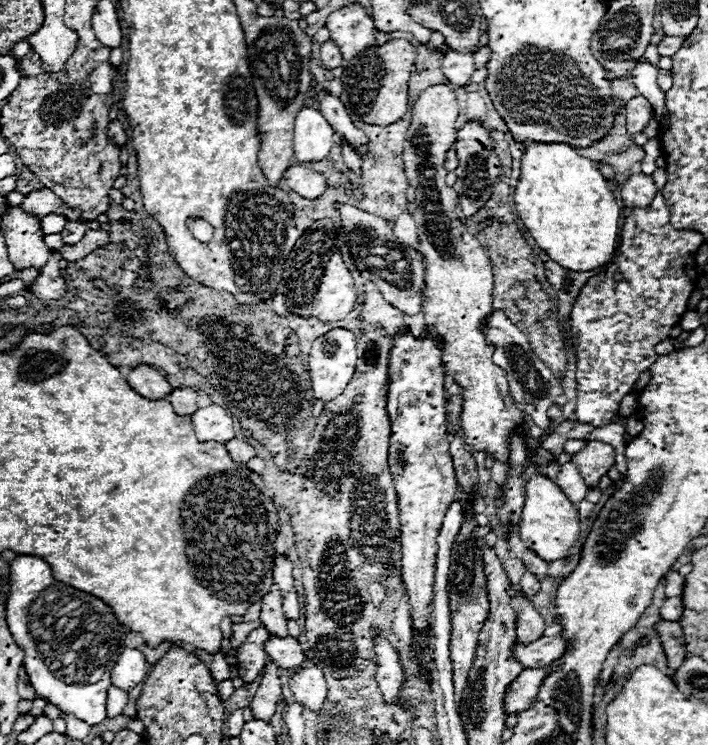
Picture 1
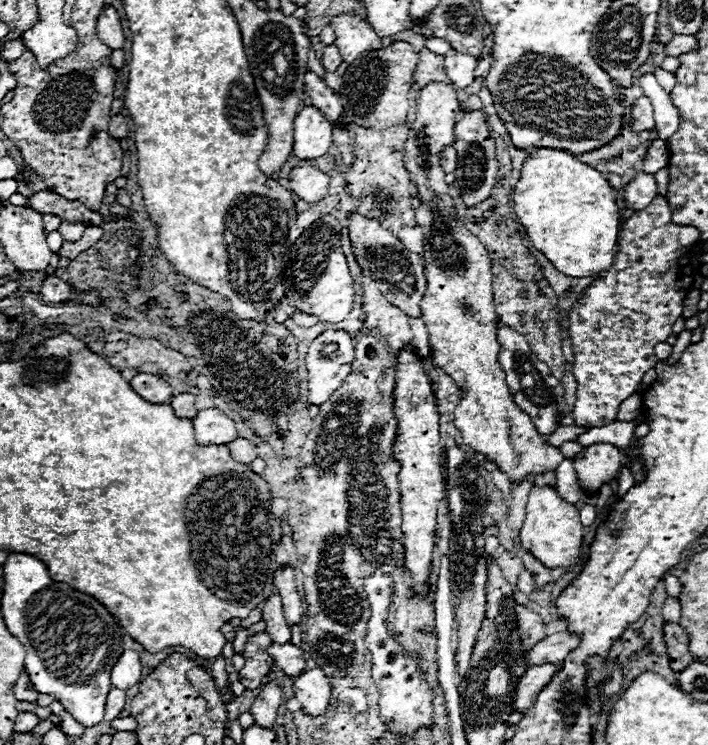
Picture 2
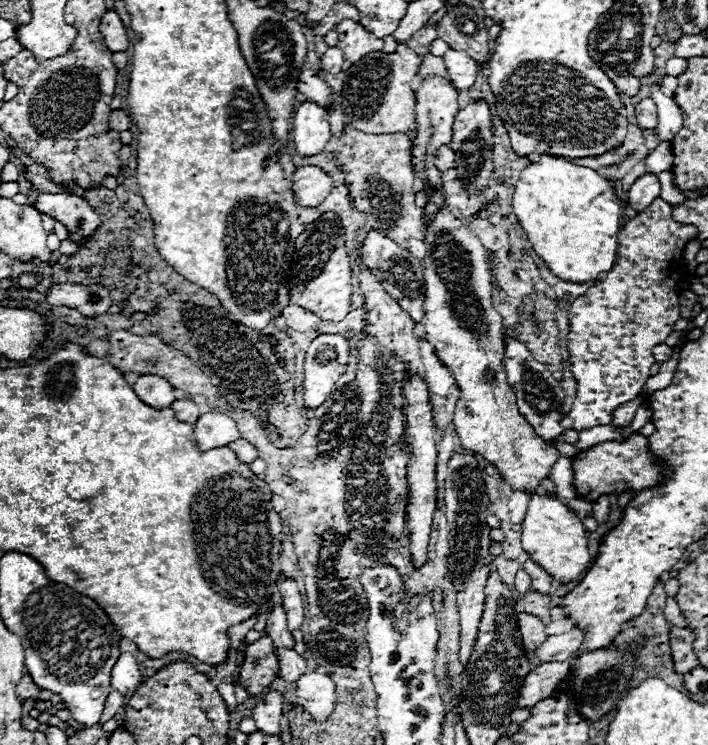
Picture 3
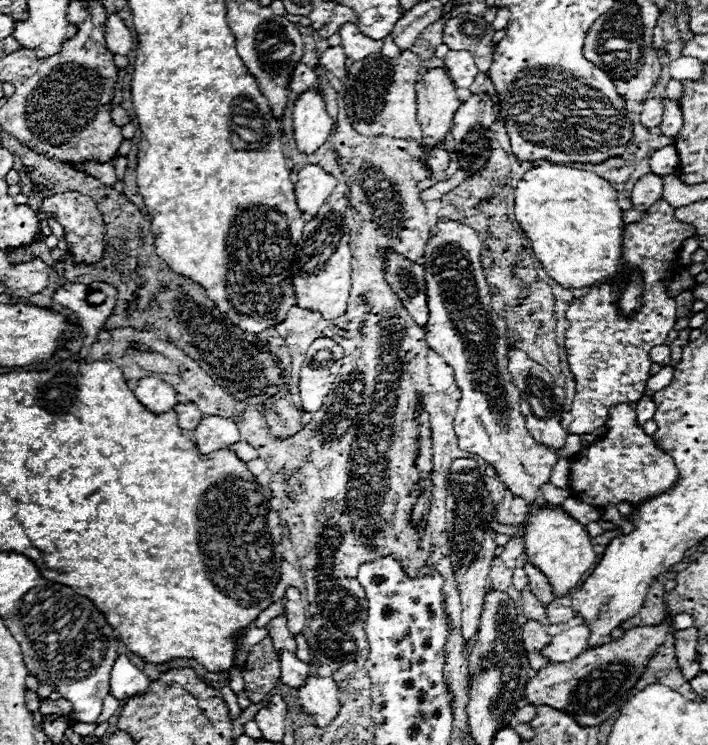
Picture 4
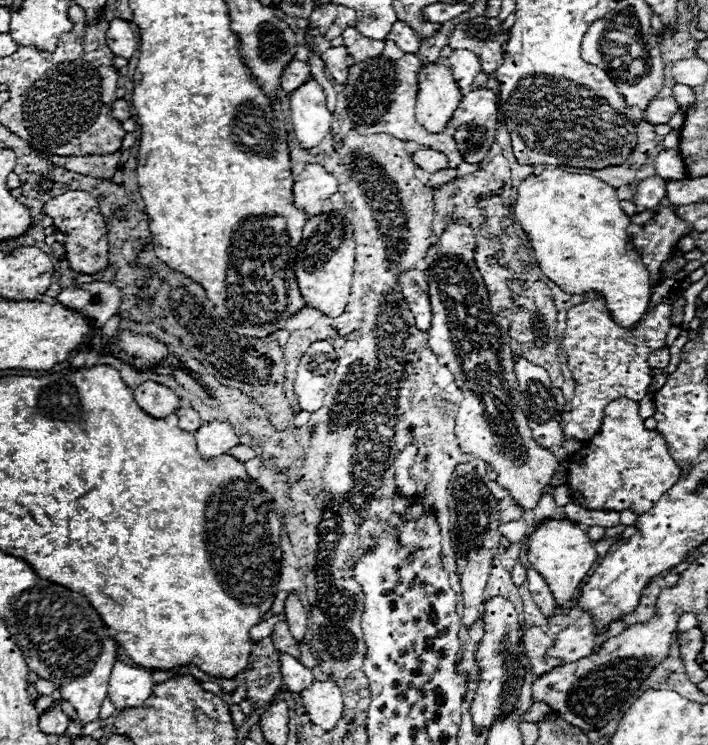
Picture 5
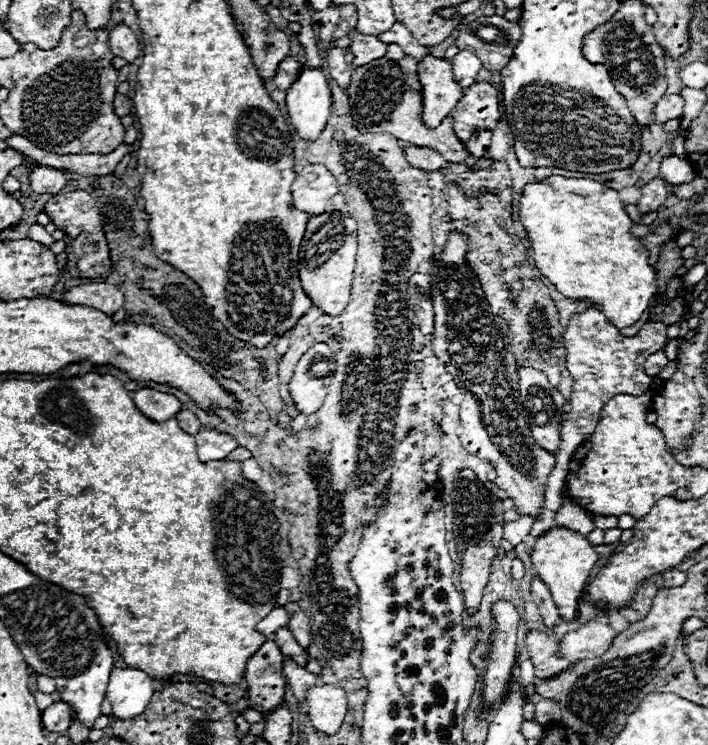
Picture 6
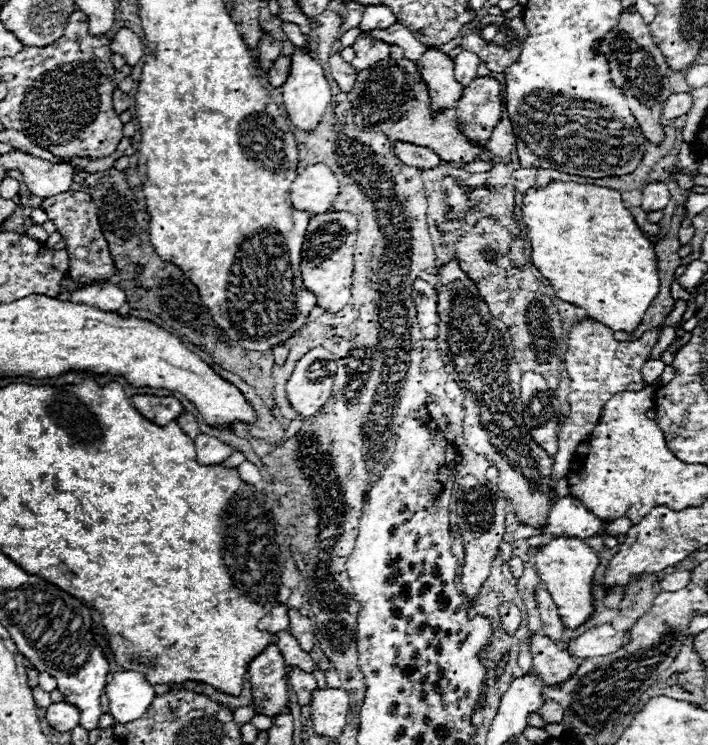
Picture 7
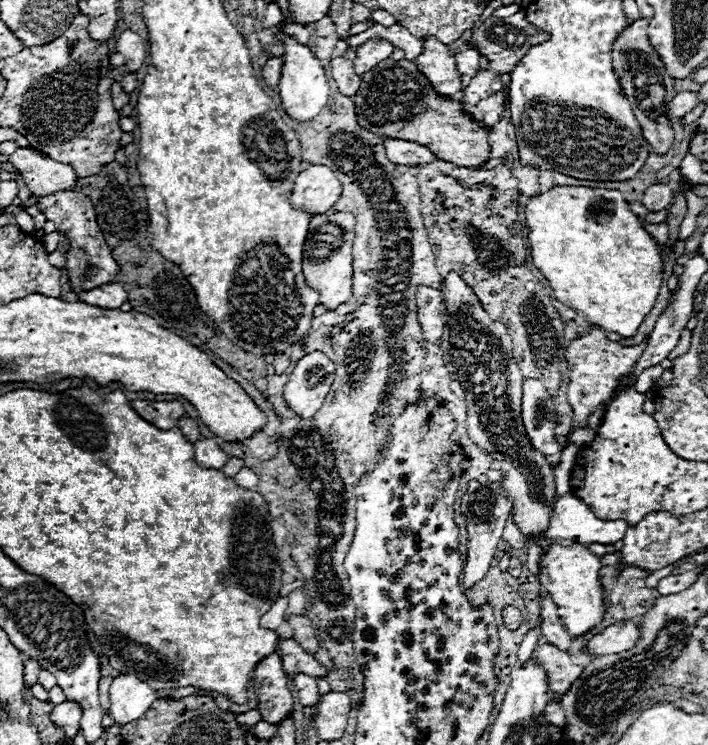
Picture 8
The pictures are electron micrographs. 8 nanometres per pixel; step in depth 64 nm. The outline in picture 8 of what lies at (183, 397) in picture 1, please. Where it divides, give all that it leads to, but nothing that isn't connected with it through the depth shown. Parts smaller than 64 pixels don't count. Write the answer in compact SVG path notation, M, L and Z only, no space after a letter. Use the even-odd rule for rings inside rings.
M184 416L178 420L178 428L184 432L184 436L190 440L190 442L196 442L200 440L200 432L198 432L198 424L194 418L190 416Z

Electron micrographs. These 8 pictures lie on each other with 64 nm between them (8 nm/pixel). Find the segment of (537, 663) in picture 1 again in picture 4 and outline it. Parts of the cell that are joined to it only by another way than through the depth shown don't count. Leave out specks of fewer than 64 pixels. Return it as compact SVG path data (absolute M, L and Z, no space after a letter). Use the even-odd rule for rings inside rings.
M574 626L558 636L552 636L552 640L544 646L542 656L550 662L570 662L588 648L588 636L588 626Z

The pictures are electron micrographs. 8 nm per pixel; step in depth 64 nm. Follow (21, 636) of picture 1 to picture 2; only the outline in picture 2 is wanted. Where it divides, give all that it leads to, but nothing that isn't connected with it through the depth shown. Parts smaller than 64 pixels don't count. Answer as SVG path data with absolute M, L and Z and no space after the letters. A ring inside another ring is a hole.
M10 554L4 562L4 580L2 616L28 652L24 666L32 686L58 700L86 728L100 724L106 696L112 690L110 670L124 652L122 628L96 598L54 582L46 564L34 556Z

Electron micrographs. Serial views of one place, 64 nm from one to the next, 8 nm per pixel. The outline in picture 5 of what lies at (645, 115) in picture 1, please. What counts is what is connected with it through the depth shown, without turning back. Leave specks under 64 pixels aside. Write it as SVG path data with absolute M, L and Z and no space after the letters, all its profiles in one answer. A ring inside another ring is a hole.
M672 96L668 98L654 98L648 106L646 106L646 122L652 124L652 126L658 126L658 124L666 124L672 114L678 110L678 104Z

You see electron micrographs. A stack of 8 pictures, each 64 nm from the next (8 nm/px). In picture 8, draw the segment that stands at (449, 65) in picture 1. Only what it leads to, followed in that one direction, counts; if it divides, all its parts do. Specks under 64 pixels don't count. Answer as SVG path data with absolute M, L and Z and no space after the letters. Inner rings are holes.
M472 48L456 54L456 70L460 72L464 88L476 76L476 72L478 72L478 60L480 60L480 54L476 50L472 50Z

